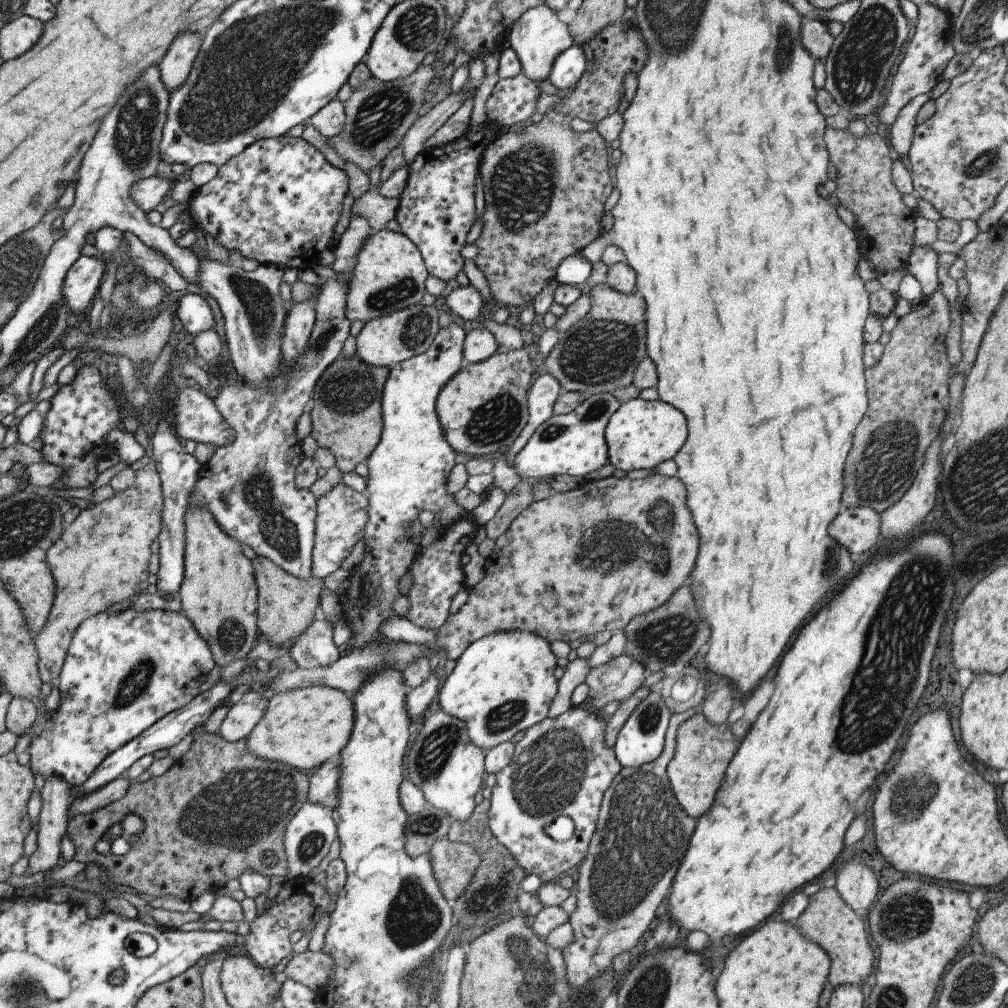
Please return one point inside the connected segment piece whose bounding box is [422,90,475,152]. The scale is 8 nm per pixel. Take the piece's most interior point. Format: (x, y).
(454, 126)

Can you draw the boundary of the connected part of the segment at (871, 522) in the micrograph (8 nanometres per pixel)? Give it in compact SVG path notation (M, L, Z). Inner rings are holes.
M847 508L833 520L833 524L829 524L829 536L847 548L847 552L861 554L875 546L879 518L869 508Z

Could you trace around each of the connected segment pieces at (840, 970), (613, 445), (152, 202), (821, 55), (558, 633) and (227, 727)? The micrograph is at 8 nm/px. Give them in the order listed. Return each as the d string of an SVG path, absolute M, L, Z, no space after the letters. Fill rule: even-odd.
M821 888L813 896L809 896L805 910L793 924L801 928L807 940L819 942L821 950L829 957L830 965L826 981L831 986L834 988L842 984L860 986L865 982L867 974L873 968L873 952L867 944L867 934L865 934L867 924L863 924L861 918L855 916L853 909L845 904L836 890Z
M639 397L629 399L619 405L604 428L608 461L623 472L653 468L677 454L685 440L685 434L685 418L669 404L661 400L649 402Z
M157 174L152 177L140 180L130 187L130 197L136 202L145 213L154 210L167 193L177 178L167 179Z
M802 18L800 34L801 44L813 60L823 61L834 39L827 31L826 23Z
M657 473L651 476L637 476L637 479L619 479L611 476L596 481L584 480L571 490L553 492L547 498L533 501L521 509L509 523L507 530L494 541L494 549L485 558L483 578L470 588L465 603L457 612L449 615L436 629L435 640L431 646L389 639L384 643L369 643L364 647L351 649L329 667L283 671L274 676L271 683L266 682L267 686L274 694L296 688L326 686L342 690L351 697L383 665L392 665L393 669L401 673L414 659L423 658L428 662L432 653L436 653L437 658L438 654L445 654L445 658L457 660L472 642L494 632L527 631L541 636L549 643L559 639L567 642L601 631L612 634L623 629L634 616L648 613L661 606L677 588L688 582L695 566L699 544L695 524L691 522L689 510L685 506L683 484L677 478ZM581 568L591 568L593 572L599 572L601 580L597 574L577 574L577 570L581 572ZM547 590L551 590L551 594L555 596L549 602L556 604L551 608L551 612L547 612L543 604L539 603L540 596Z
M250 690L229 707L218 733L229 742L247 737L251 729L260 722L267 705L267 698L261 697L256 690Z

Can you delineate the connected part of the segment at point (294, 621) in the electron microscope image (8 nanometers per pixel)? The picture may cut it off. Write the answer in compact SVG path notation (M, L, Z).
M257 555L250 560L252 575L256 584L257 606L256 623L258 630L265 635L270 643L276 644L283 653L288 651L293 639L312 623L318 609L319 592L323 587L322 579L309 577L298 579L287 574L282 568L265 557Z

